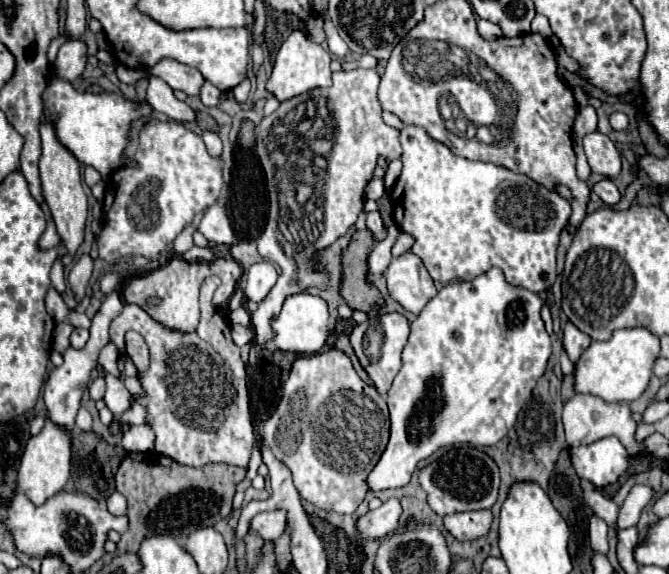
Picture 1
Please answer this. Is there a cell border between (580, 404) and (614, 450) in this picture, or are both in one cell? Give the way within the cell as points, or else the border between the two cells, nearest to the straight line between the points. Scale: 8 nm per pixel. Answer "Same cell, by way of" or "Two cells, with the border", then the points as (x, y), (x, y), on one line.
Two cells, with the border (568, 448), (590, 445), (590, 443), (595, 443), (600, 439), (614, 436), (622, 442), (622, 445), (629, 451), (630, 456)

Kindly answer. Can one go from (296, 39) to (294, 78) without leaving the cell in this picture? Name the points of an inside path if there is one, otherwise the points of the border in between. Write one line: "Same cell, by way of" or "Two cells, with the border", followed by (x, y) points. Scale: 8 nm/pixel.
Same cell, by way of (292, 60)

